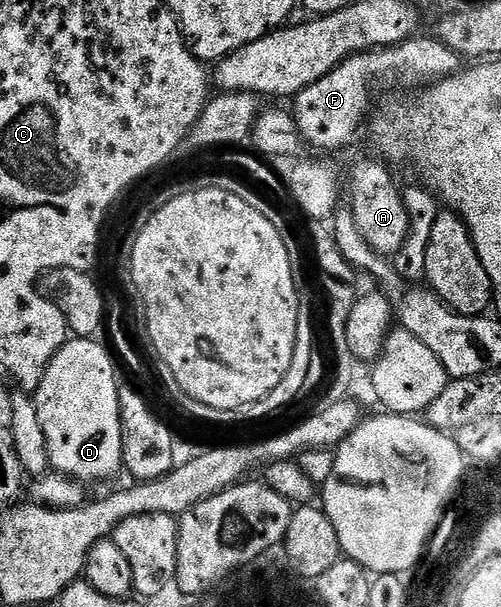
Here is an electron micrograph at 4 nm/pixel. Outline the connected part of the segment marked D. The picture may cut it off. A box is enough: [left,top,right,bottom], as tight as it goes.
[34,338,123,482]

